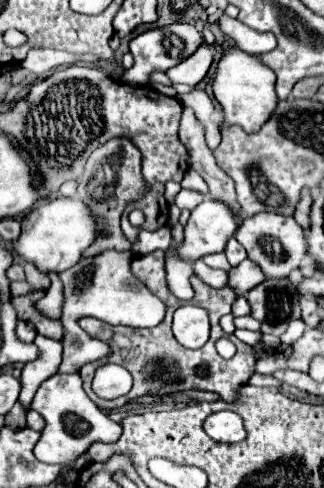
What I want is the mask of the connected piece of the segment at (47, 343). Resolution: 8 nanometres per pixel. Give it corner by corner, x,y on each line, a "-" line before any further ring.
38,334
34,344
40,348
40,358
36,362
28,362
22,368
22,376
20,376
24,386
22,386
18,402
22,404
22,408
26,412
30,410
30,404
32,404
32,398
34,398
38,386
58,372
58,366
62,360
62,344
58,340

